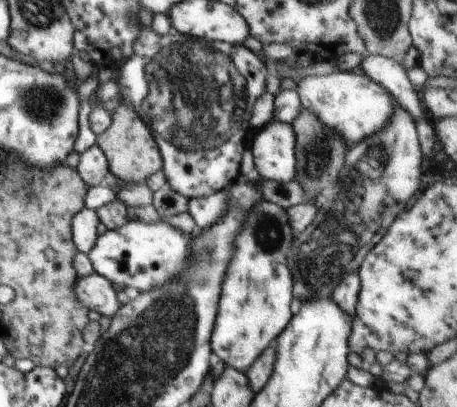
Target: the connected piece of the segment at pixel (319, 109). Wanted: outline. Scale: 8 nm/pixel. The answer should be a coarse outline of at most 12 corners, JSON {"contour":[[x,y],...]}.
{"contour":[[359,69],[301,78],[302,108],[347,146],[396,100]]}

